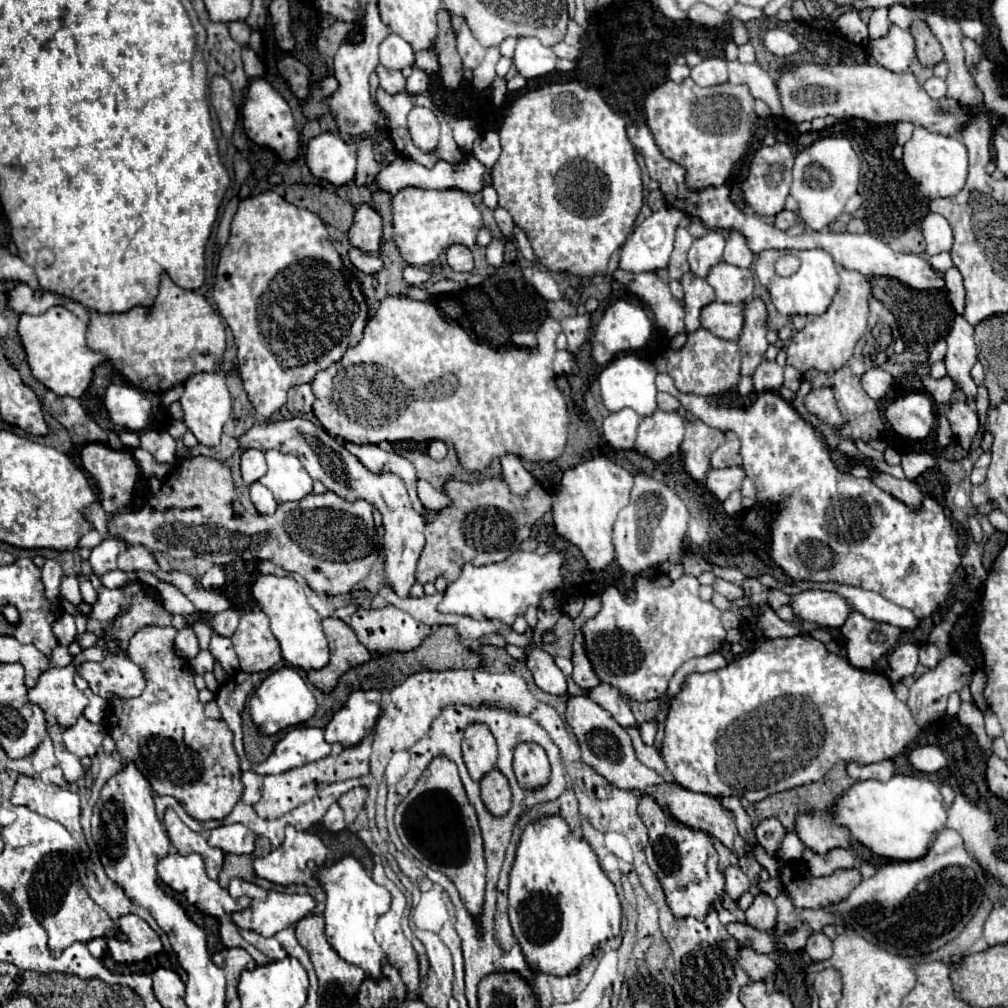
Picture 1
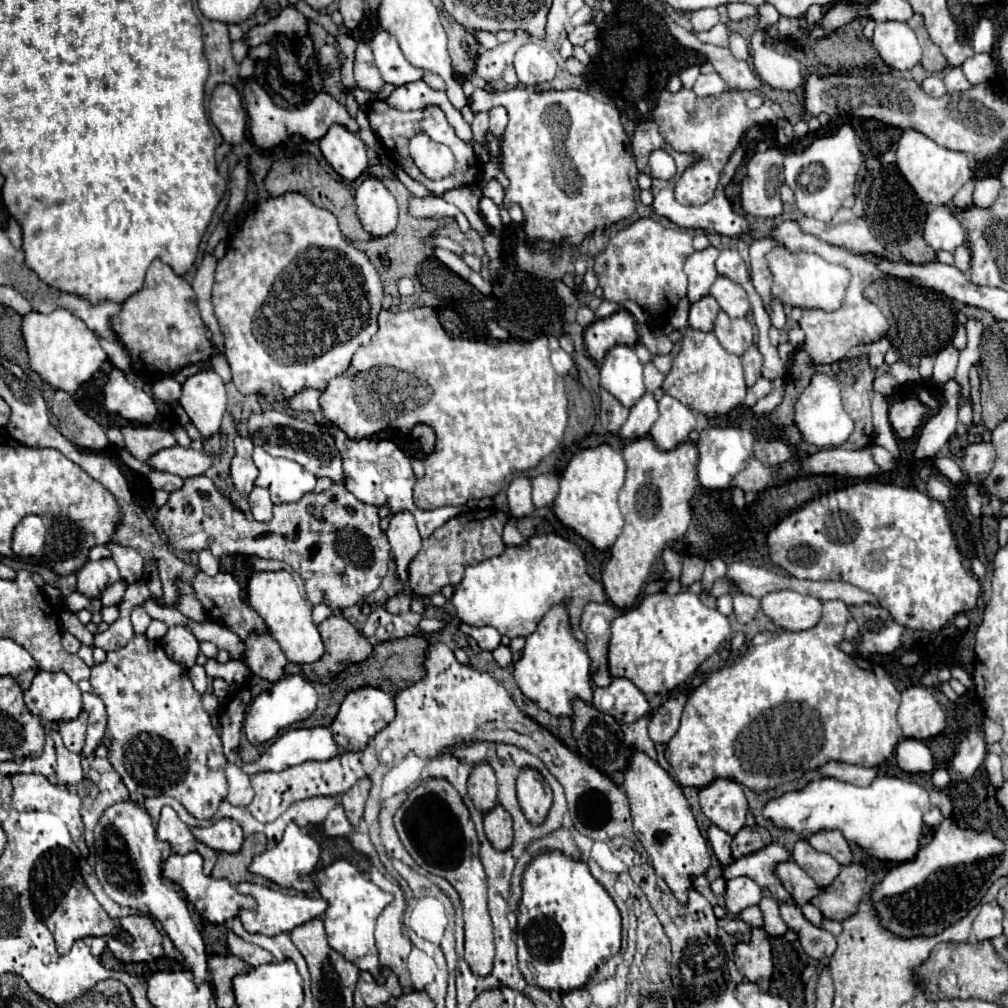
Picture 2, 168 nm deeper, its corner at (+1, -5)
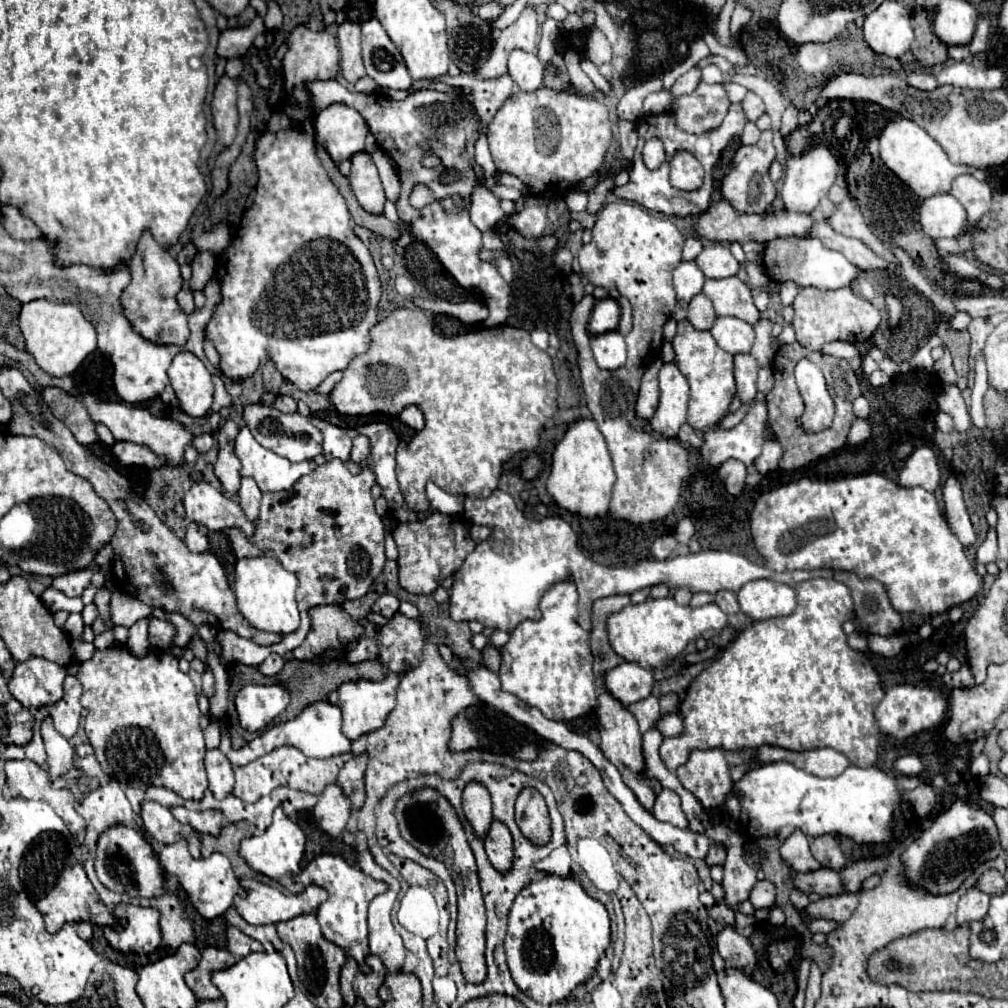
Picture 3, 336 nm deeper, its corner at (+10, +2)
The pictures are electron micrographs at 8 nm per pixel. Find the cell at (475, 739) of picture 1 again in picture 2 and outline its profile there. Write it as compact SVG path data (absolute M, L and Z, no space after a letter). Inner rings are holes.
M486 763L474 765L470 779L468 779L468 795L482 815L486 815L488 811L492 811L496 807L496 803L498 803L496 777L494 777L494 771L490 769L490 765L486 765Z

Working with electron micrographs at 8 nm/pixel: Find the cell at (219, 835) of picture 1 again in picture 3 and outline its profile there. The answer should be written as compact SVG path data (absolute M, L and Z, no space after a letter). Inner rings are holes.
M177 806L177 808L171 808L173 816L181 822L181 824L189 824L193 826L199 834L211 834L211 836L217 836L223 826L225 826L225 816L221 810L205 810L205 812L193 812L193 810L187 810L183 806Z

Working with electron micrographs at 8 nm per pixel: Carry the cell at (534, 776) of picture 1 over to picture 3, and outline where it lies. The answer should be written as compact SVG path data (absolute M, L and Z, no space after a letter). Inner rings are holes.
M525 788L515 802L515 820L521 832L535 844L545 844L551 838L551 822L545 800L539 790Z

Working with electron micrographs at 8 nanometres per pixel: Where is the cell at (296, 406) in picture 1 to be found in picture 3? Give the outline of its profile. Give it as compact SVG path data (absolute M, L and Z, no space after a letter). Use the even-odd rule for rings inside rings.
M333 372L333 374L329 374L329 378L325 378L325 380L315 388L315 392L317 392L317 394L329 394L339 380L341 380L341 372Z

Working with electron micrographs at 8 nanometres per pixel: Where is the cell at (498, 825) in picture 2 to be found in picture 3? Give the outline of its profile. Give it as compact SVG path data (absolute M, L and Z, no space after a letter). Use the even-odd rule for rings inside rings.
M493 820L483 842L485 842L485 852L491 864L499 872L507 872L513 862L513 840L511 840L511 832L507 830L507 826L499 820Z

